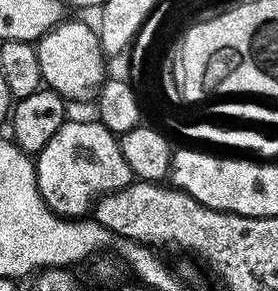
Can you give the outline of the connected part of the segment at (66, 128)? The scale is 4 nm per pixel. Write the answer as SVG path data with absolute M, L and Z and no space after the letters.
M92 118L92 120L65 119L58 134L54 134L54 138L50 138L50 142L46 142L46 146L42 146L42 150L35 153L34 163L38 190L42 194L46 206L50 206L50 210L59 216L69 218L87 217L100 197L117 192L119 188L125 188L134 179L130 166L126 166L126 158L122 158L117 133L111 132L96 118Z

